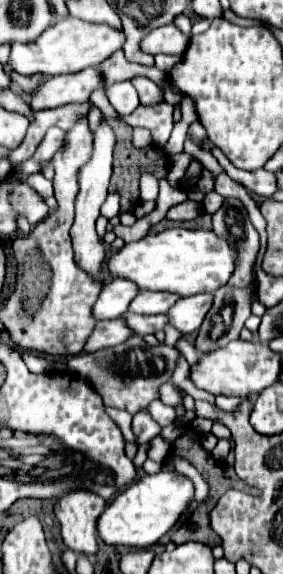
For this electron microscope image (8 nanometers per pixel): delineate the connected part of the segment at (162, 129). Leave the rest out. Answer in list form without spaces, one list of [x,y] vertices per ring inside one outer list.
[[[159,103],[153,107],[137,107],[131,115],[119,115],[131,127],[147,127],[153,135],[153,141],[167,143],[173,129],[173,107],[169,103]]]

